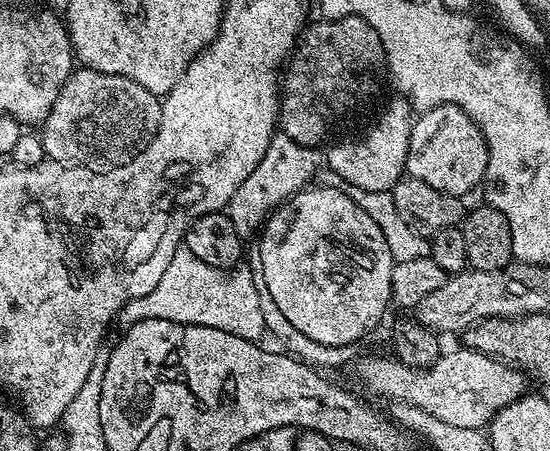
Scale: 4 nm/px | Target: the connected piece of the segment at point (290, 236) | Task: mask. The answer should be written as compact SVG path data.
M315 185L307 186L297 194L291 196L281 204L266 219L264 226L261 228L260 236L262 240L256 243L256 249L260 253L260 261L263 262L263 281L266 286L265 294L270 295L280 313L284 313L289 324L294 325L296 329L307 338L318 341L320 345L328 345L334 348L349 348L354 345L357 339L362 339L378 322L382 319L382 314L386 311L386 306L391 306L390 282L392 281L392 269L395 261L392 253L389 252L388 244L384 241L384 234L381 233L380 226L374 220L373 214L369 210L361 208L354 200L353 194L342 192L341 186L326 188Z

